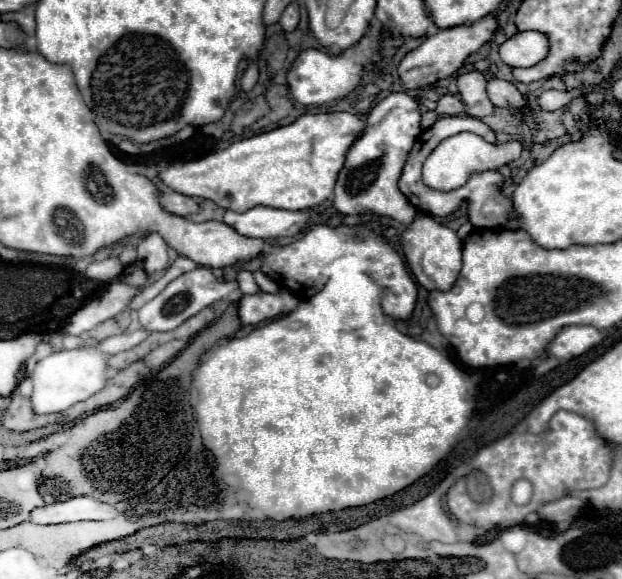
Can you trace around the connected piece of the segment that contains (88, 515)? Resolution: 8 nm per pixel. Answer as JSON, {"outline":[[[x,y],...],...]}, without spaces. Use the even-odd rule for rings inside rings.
{"outline":[[[71,497],[61,503],[43,505],[31,511],[31,523],[71,523],[87,519],[111,519],[115,517],[115,507],[93,497]]]}

